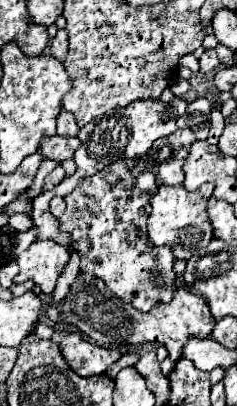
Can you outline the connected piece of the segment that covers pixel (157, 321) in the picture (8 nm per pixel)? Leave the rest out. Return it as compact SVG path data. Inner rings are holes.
M84 271L76 275L68 295L62 299L60 305L62 305L60 313L62 319L78 327L86 337L90 337L98 345L110 347L110 345L138 345L158 341L168 349L172 361L180 359L186 337L190 335L210 337L214 327L214 319L210 315L210 309L206 307L206 301L200 295L192 295L184 287L174 291L170 303L156 303L148 313L142 313L134 309L130 303L120 301L98 277L84 275Z

